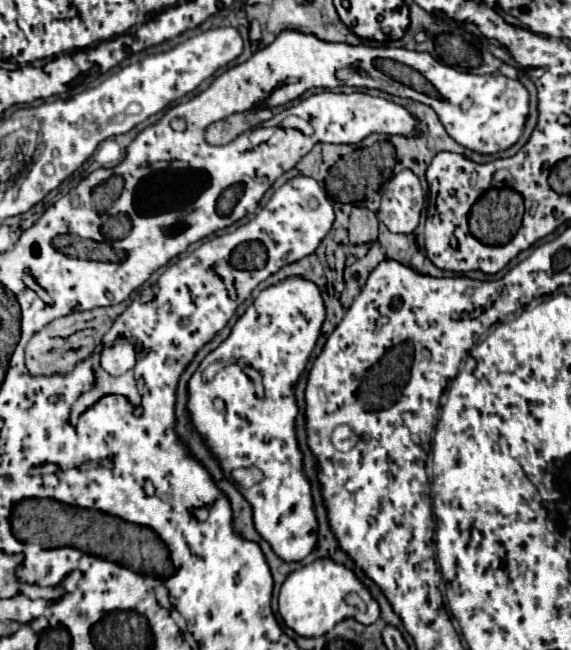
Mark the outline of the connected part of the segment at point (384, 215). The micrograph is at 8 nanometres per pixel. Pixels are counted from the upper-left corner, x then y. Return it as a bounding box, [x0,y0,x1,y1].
[378,169,426,233]

